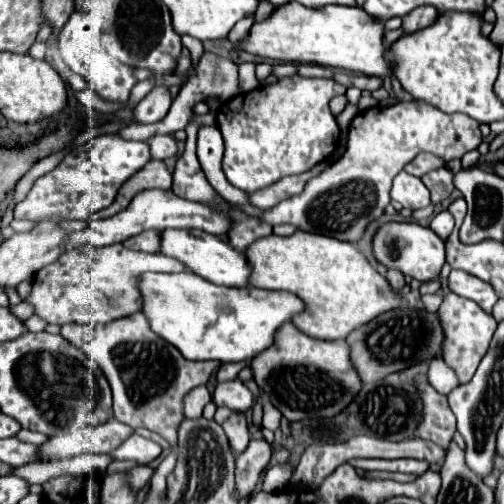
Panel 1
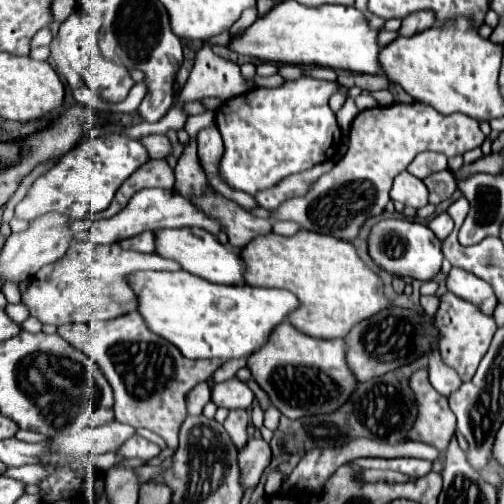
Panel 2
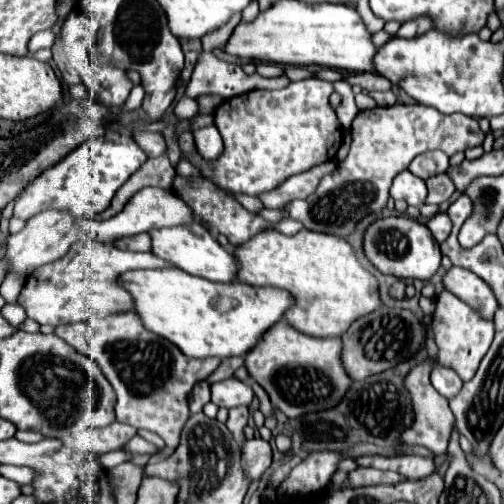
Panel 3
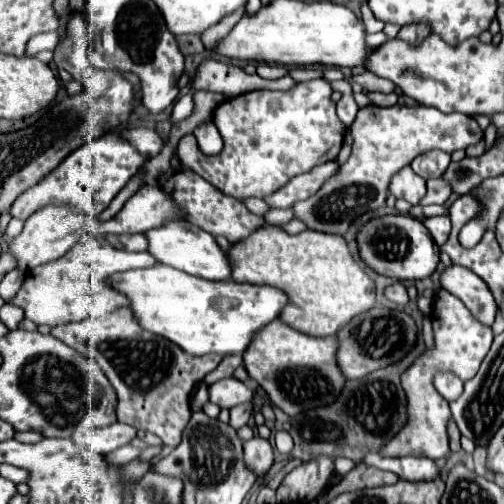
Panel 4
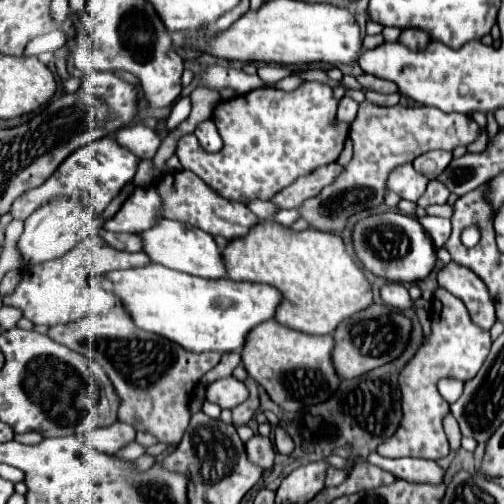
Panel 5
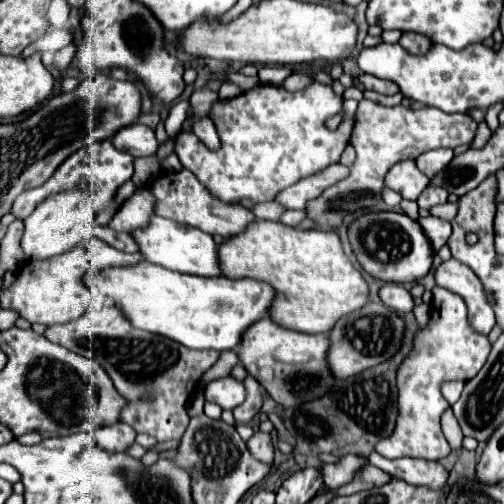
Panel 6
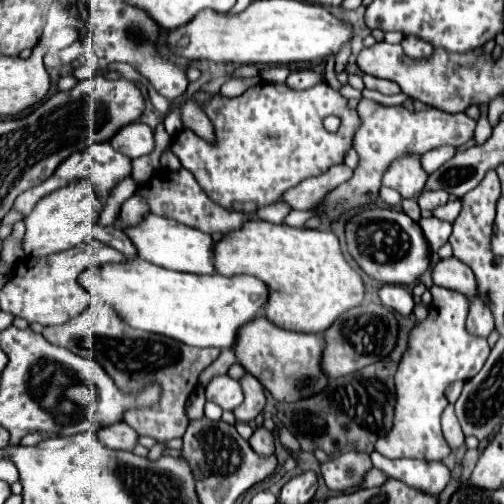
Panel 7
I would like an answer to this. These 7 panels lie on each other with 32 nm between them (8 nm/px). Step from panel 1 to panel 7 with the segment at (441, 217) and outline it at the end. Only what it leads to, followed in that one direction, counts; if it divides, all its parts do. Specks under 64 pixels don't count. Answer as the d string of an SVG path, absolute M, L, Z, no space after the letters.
M420 218L420 228L428 240L428 246L432 252L438 252L440 246L444 246L452 234L452 224L444 222L440 218Z

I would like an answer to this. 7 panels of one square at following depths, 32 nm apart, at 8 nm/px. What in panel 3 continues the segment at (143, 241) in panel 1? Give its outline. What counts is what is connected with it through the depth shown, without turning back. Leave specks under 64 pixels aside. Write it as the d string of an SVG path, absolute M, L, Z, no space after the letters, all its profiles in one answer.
M144 232L140 236L130 236L124 240L116 240L116 246L122 250L134 250L134 252L150 252L152 250L152 240L150 234Z

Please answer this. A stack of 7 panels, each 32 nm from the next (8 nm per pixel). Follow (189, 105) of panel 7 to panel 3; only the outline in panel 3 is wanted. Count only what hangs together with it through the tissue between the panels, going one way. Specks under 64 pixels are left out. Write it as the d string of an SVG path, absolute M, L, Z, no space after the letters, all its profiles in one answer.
M206 126L206 128L200 128L194 132L194 138L196 138L196 148L198 148L198 154L206 160L206 162L214 162L224 146L222 146L222 136L218 132L216 126Z

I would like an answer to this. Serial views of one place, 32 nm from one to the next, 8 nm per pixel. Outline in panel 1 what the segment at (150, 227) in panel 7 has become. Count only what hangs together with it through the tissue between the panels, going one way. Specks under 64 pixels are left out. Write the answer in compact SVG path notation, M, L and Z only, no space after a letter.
M164 230L162 232L162 254L184 262L188 268L192 268L194 274L210 280L212 284L236 286L236 288L250 286L252 268L248 264L246 254L232 248L220 236L212 236L202 230Z

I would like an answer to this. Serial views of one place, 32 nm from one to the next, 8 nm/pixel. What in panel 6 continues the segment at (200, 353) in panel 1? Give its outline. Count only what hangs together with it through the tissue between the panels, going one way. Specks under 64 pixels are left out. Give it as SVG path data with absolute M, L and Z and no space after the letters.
M150 262L128 268L108 268L98 274L88 272L84 282L110 296L136 328L168 336L192 350L238 350L244 332L258 320L270 318L276 300L276 290L266 282L250 278L230 280L226 276L202 278Z

